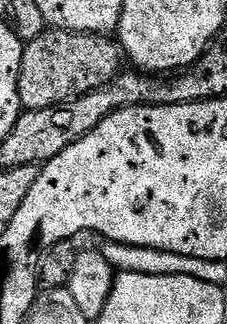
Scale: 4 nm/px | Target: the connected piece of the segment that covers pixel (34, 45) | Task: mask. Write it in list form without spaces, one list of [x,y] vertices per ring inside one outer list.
[[[63,28],[44,30],[37,38],[26,41],[23,49],[19,71],[19,103],[29,112],[57,108],[60,104],[70,104],[80,96],[88,96],[90,92],[112,84],[124,67],[122,64],[125,64],[123,49],[110,35],[67,32]]]

